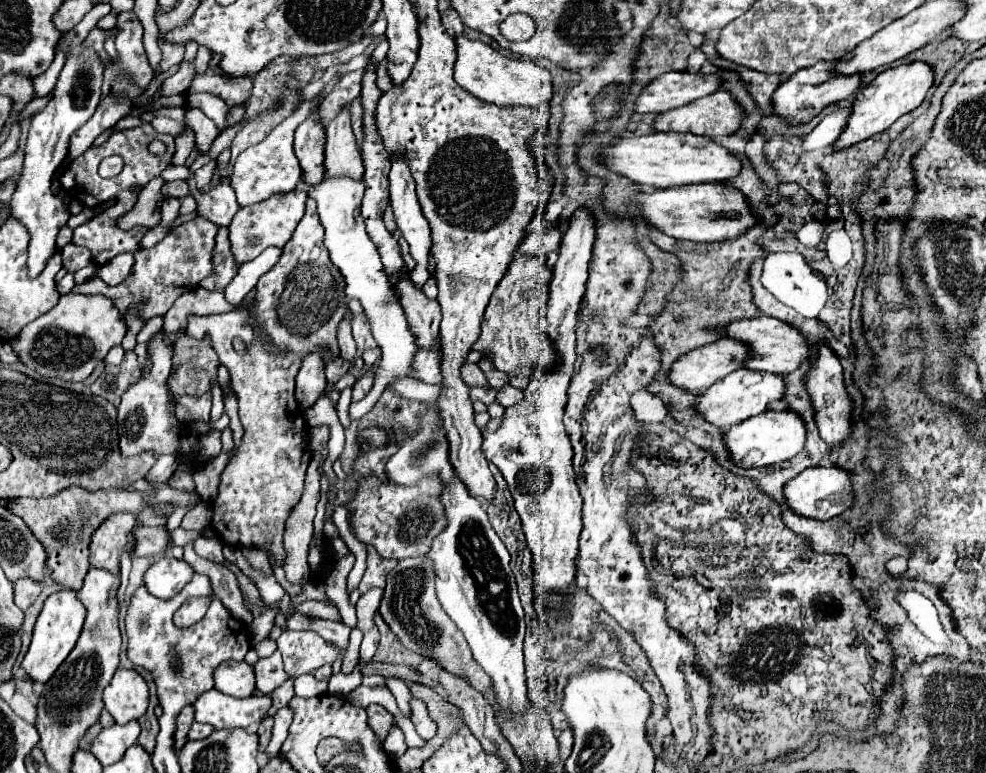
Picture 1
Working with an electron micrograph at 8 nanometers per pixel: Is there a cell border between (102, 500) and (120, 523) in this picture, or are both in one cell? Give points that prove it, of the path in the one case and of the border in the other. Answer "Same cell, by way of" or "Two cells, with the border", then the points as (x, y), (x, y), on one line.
Two cells, with the border (91, 567), (89, 547), (91, 535), (96, 531), (96, 528), (112, 514), (129, 512), (137, 517)

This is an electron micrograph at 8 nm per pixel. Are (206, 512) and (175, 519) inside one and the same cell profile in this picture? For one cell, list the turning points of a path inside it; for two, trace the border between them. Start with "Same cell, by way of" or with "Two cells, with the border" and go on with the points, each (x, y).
Two cells, with the border (181, 526), (184, 516), (186, 516), (186, 514), (192, 509), (192, 506)

